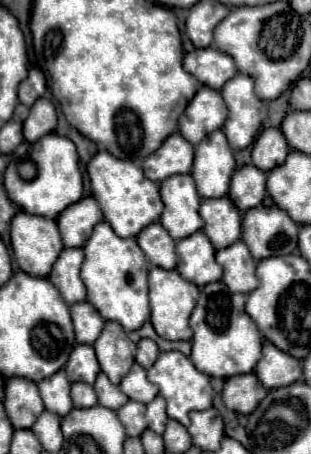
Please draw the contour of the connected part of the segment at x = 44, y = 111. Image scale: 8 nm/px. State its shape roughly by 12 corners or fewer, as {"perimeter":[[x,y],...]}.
{"perimeter":[[42,97],[24,121],[24,137],[36,143],[56,129],[56,109]]}

